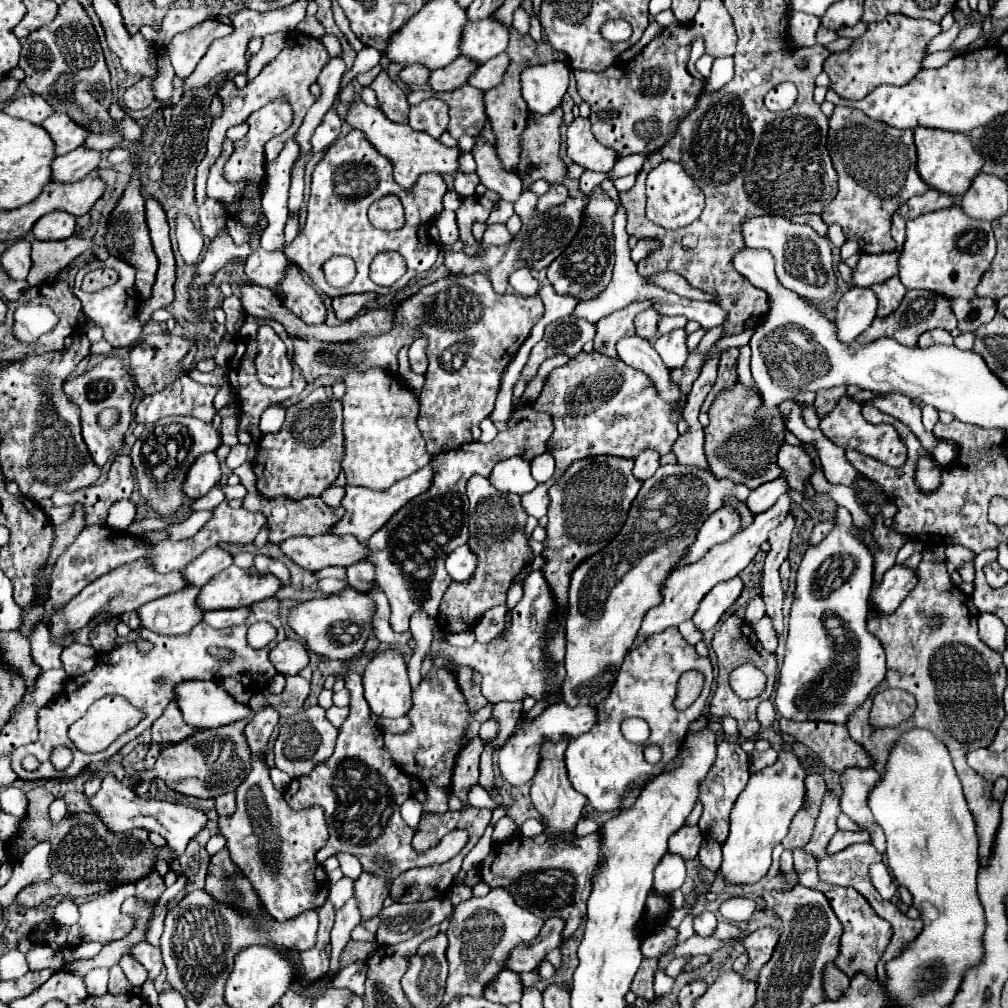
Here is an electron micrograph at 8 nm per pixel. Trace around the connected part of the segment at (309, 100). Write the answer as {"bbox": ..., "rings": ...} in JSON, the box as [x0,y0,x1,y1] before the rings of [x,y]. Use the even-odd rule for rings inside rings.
{"bbox":[196,31,330,205],"rings":[[[290,31],[286,35],[286,47],[280,51],[280,55],[272,63],[268,63],[258,77],[249,80],[244,89],[238,89],[232,79],[226,79],[224,81],[224,85],[218,89],[218,95],[222,97],[222,103],[224,103],[224,113],[212,121],[212,129],[210,129],[210,135],[208,135],[208,153],[202,159],[202,163],[198,165],[198,173],[196,173],[196,205],[202,205],[202,201],[206,197],[208,171],[214,165],[214,161],[218,159],[220,151],[222,151],[222,141],[226,137],[226,131],[232,125],[238,125],[238,123],[246,121],[246,117],[250,117],[250,113],[254,113],[262,105],[266,105],[266,103],[270,103],[274,99],[286,99],[292,105],[294,123],[292,123],[292,127],[288,131],[284,131],[280,135],[280,145],[284,145],[288,139],[292,139],[296,135],[298,127],[302,125],[302,119],[304,119],[306,111],[316,101],[316,97],[310,95],[308,87],[318,79],[318,73],[328,63],[328,59],[330,59],[328,57],[328,51],[320,43],[320,39],[308,37],[308,35],[298,33],[298,31]],[[252,83],[254,83],[254,87],[252,87]]]}

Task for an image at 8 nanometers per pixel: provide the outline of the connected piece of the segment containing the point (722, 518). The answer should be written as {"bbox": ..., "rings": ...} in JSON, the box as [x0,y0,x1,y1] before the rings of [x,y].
{"bbox":[678,507,740,567],"rings":[[[720,507],[714,515],[708,515],[698,529],[696,541],[686,549],[686,555],[678,561],[678,567],[700,561],[714,545],[726,543],[740,527],[740,515],[730,507]]]}

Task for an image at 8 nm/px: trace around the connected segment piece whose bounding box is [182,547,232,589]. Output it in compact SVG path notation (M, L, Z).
M212 547L204 551L198 559L194 559L190 565L184 567L182 577L186 579L188 587L202 587L206 585L216 573L232 565L232 555L226 553L222 547Z

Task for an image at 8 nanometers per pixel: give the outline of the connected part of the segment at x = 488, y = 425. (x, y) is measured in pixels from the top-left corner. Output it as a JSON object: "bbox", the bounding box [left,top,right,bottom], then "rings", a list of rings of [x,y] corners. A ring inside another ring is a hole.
{"bbox":[480,417,498,443],"rings":[[[488,417],[480,423],[480,429],[482,429],[482,437],[480,437],[480,441],[482,441],[482,443],[488,443],[488,441],[492,441],[492,439],[498,435],[496,425],[494,425],[494,423],[492,423],[492,419],[488,419]]]}

